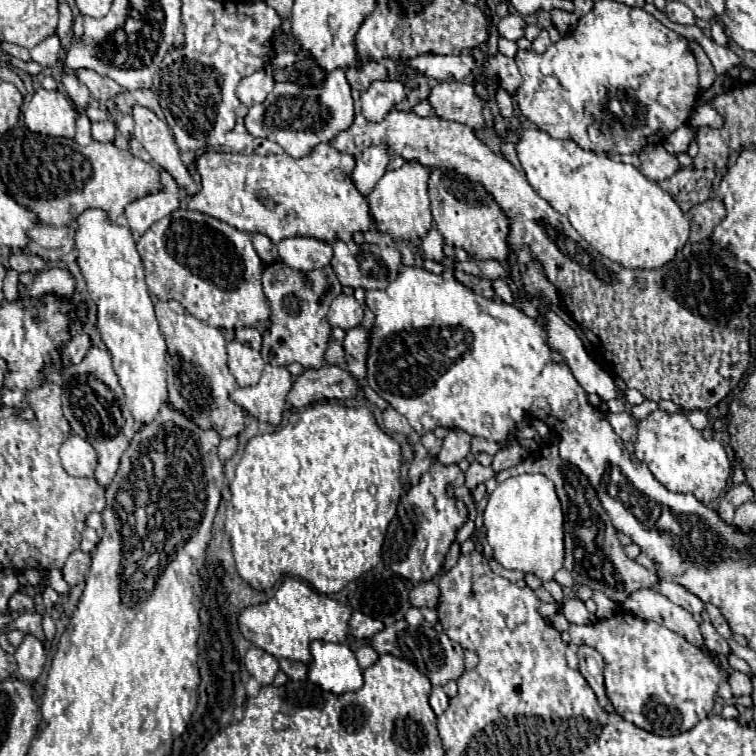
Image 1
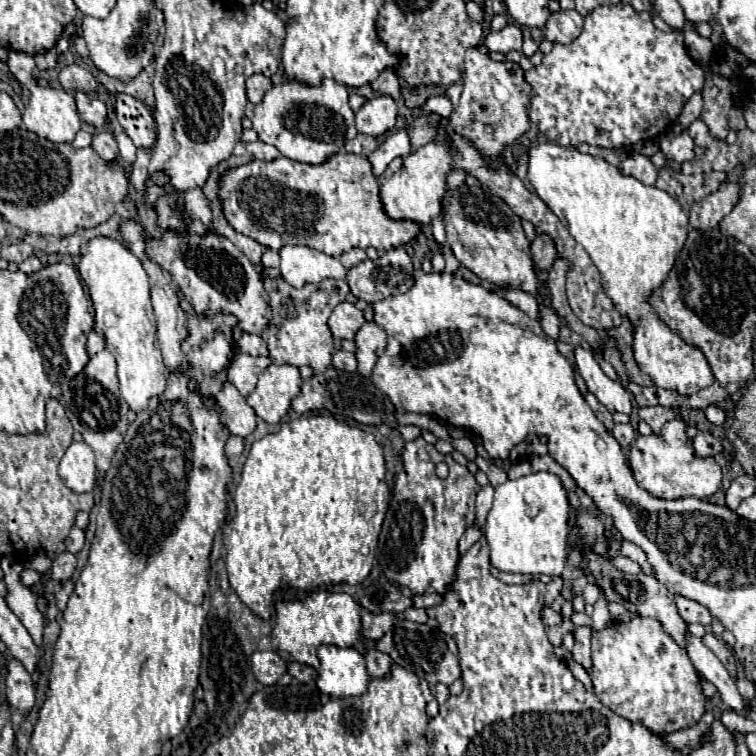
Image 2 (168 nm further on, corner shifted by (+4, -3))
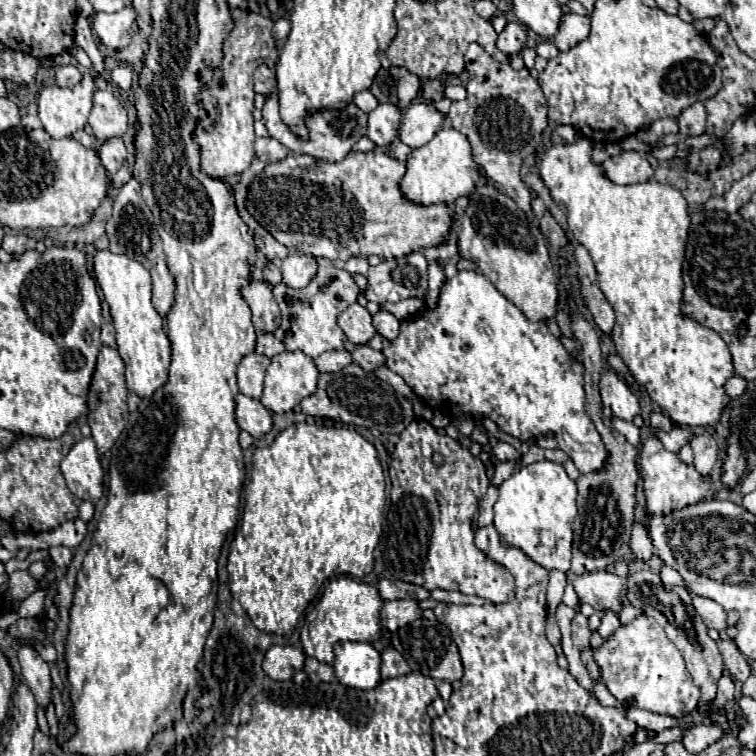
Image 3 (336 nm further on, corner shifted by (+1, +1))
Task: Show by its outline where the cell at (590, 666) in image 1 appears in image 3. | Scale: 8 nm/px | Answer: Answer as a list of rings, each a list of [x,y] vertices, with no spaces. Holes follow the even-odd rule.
[[[578,612],[572,620],[572,640],[574,640],[574,646],[584,650],[590,646],[590,630],[588,630],[588,620]]]

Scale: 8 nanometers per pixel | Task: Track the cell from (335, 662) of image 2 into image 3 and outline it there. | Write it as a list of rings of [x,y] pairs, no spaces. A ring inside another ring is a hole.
[[[338,642],[334,646],[334,672],[340,684],[372,690],[380,684],[380,652],[364,642]]]

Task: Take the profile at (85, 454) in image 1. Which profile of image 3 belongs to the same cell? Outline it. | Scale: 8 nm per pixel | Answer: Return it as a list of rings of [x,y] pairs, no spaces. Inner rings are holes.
[[[92,438],[76,442],[60,464],[66,484],[80,500],[98,502],[104,494],[104,470]]]

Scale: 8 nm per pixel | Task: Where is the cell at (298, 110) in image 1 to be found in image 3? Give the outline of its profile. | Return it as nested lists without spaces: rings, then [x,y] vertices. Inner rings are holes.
[[[274,94],[266,98],[262,114],[264,114],[264,124],[266,124],[268,132],[270,132],[270,136],[274,136],[276,140],[280,140],[286,148],[290,148],[290,150],[294,150],[298,154],[308,154],[308,156],[322,158],[322,160],[328,160],[328,162],[340,162],[352,150],[352,146],[366,134],[366,124],[368,124],[368,114],[364,114],[358,106],[350,104],[346,108],[342,108],[342,110],[316,112],[314,116],[310,116],[310,120],[308,120],[310,138],[308,140],[300,140],[280,120],[280,116],[278,116],[278,98]]]

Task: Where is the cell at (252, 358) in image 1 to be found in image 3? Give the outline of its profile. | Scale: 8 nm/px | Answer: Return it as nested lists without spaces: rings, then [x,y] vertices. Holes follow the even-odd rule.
[[[256,352],[242,358],[242,362],[238,366],[238,388],[244,396],[250,396],[250,398],[262,396],[264,372],[266,372],[268,364],[270,364],[270,358],[256,354]]]

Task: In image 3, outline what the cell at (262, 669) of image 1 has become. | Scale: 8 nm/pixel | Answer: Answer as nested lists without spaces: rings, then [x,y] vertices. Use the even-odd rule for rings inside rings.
[[[272,646],[264,656],[262,668],[274,680],[290,680],[294,676],[294,670],[302,670],[304,660],[306,660],[306,654],[302,648]],[[280,650],[284,650],[284,652],[280,652]],[[286,650],[290,650],[290,652],[286,652]]]

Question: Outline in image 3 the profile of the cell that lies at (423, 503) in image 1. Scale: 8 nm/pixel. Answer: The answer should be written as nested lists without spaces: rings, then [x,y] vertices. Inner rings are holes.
[[[414,420],[400,434],[400,440],[392,452],[392,462],[390,462],[390,480],[392,480],[390,510],[382,532],[384,564],[394,578],[424,586],[430,592],[442,588],[442,590],[458,590],[462,594],[474,594],[494,604],[510,602],[514,598],[514,576],[504,566],[490,560],[474,544],[472,518],[482,498],[484,476],[486,476],[486,468],[480,462],[480,458],[472,456],[470,450],[464,448],[458,440],[446,434],[438,434],[430,422]],[[434,452],[444,456],[442,466],[436,466],[432,462]]]

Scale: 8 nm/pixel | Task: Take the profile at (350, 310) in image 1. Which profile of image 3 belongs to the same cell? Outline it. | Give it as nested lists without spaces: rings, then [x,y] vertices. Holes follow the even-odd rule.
[[[352,304],[348,306],[340,318],[338,318],[340,328],[344,330],[346,338],[356,344],[356,346],[364,346],[368,340],[372,340],[378,332],[372,326],[372,316],[366,308],[362,308],[360,304]]]

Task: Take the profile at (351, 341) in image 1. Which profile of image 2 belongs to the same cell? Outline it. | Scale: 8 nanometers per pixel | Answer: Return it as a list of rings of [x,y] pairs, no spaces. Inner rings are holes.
[[[365,322],[361,330],[355,334],[355,344],[357,344],[357,350],[355,350],[357,372],[369,378],[379,358],[379,352],[385,350],[385,344],[387,344],[385,332],[375,322]]]

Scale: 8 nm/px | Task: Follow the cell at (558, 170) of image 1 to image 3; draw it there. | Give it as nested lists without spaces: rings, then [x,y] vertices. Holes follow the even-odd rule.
[[[578,138],[574,144],[554,145],[543,154],[538,169],[552,198],[566,212],[570,232],[594,260],[598,288],[616,312],[616,324],[610,334],[616,352],[630,368],[638,384],[646,388],[648,396],[662,410],[666,410],[676,426],[714,426],[730,402],[730,396],[724,392],[724,382],[734,376],[734,366],[730,350],[720,334],[700,326],[696,320],[680,312],[684,290],[682,262],[690,226],[686,200],[680,190],[656,180],[618,186],[610,182],[602,174],[600,166],[590,160],[590,152],[592,142],[588,138]]]

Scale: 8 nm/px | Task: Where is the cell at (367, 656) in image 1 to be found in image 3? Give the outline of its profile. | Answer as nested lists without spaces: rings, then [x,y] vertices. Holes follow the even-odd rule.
[[[388,648],[382,652],[382,678],[396,678],[402,674],[408,674],[410,666],[408,662],[402,658],[400,652],[396,652],[394,648]]]

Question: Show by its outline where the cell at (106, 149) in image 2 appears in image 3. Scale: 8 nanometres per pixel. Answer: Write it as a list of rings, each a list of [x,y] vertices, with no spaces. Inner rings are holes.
[[[122,138],[106,140],[98,150],[98,158],[108,174],[116,174],[126,160],[126,146],[124,146]]]

